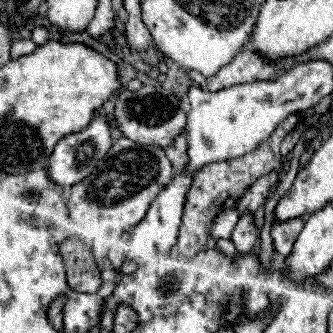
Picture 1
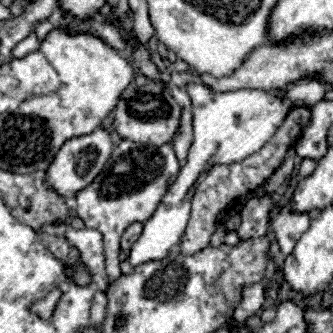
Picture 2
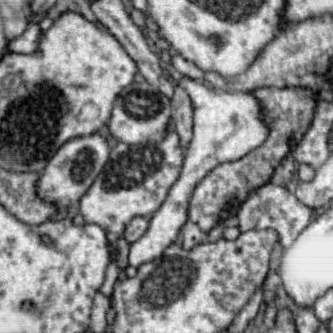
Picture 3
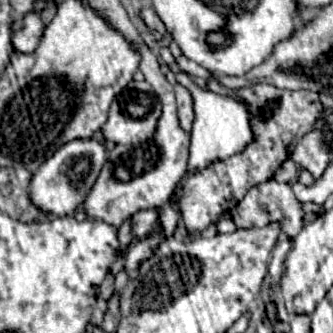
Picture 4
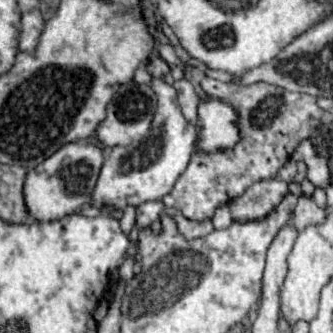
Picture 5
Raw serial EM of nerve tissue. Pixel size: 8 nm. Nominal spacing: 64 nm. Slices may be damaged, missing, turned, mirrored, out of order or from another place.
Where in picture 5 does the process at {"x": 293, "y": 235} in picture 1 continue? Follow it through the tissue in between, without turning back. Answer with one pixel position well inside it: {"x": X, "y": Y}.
{"x": 261, "y": 200}

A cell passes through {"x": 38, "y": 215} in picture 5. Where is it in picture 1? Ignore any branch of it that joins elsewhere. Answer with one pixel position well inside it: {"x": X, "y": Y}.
{"x": 77, "y": 154}

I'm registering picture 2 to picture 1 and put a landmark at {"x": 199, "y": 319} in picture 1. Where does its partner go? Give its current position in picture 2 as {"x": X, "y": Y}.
{"x": 193, "y": 318}

